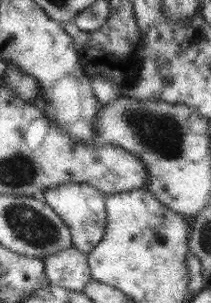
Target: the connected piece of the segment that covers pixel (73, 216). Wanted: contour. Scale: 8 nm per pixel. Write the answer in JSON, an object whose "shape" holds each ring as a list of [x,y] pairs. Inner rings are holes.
{"shape":[[[62,183],[57,187],[46,189],[42,199],[70,226],[72,245],[89,254],[96,244],[100,243],[106,229],[105,197],[100,189],[88,183]]]}

